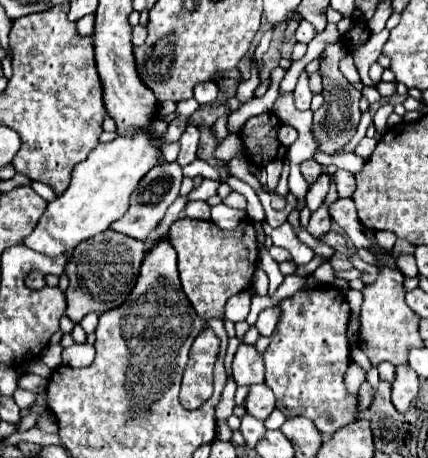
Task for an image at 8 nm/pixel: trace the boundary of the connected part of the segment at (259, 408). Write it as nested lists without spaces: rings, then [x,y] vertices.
[[[266,384],[250,386],[250,392],[246,396],[246,410],[258,420],[266,420],[270,412],[274,410],[274,394]]]

